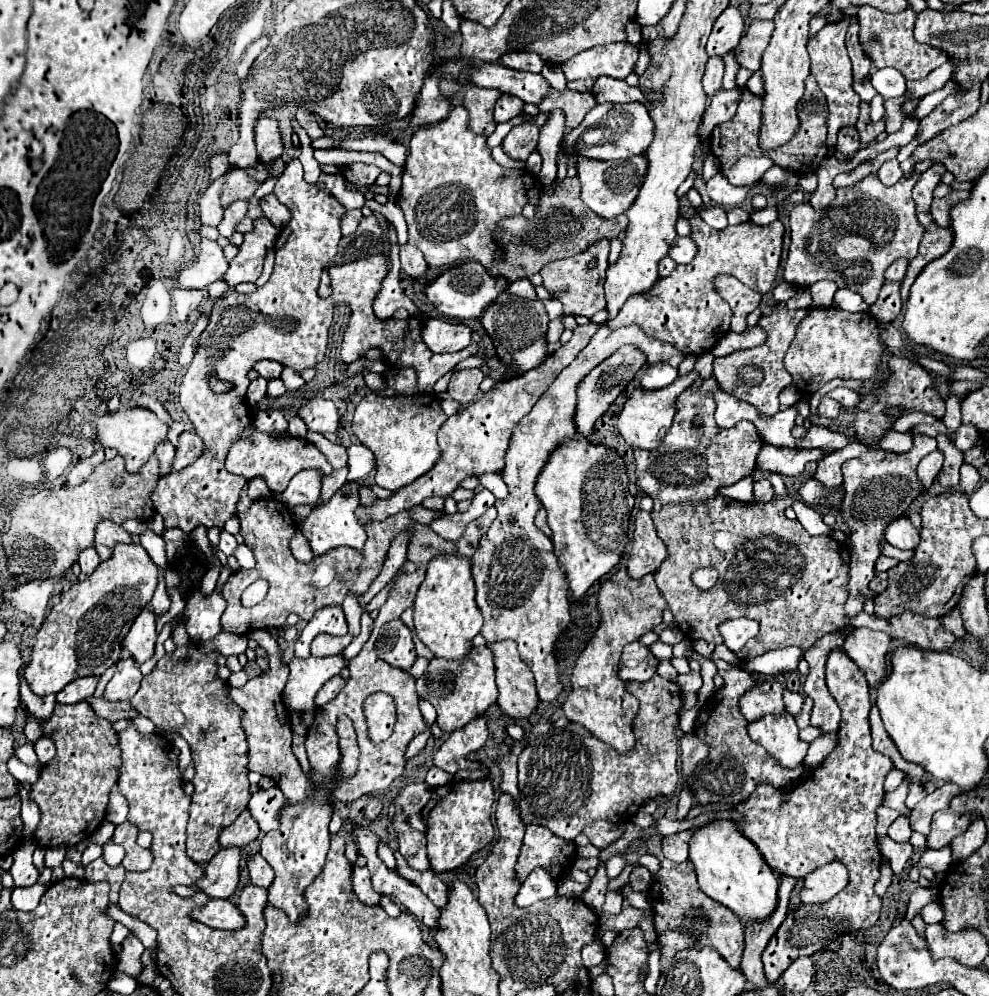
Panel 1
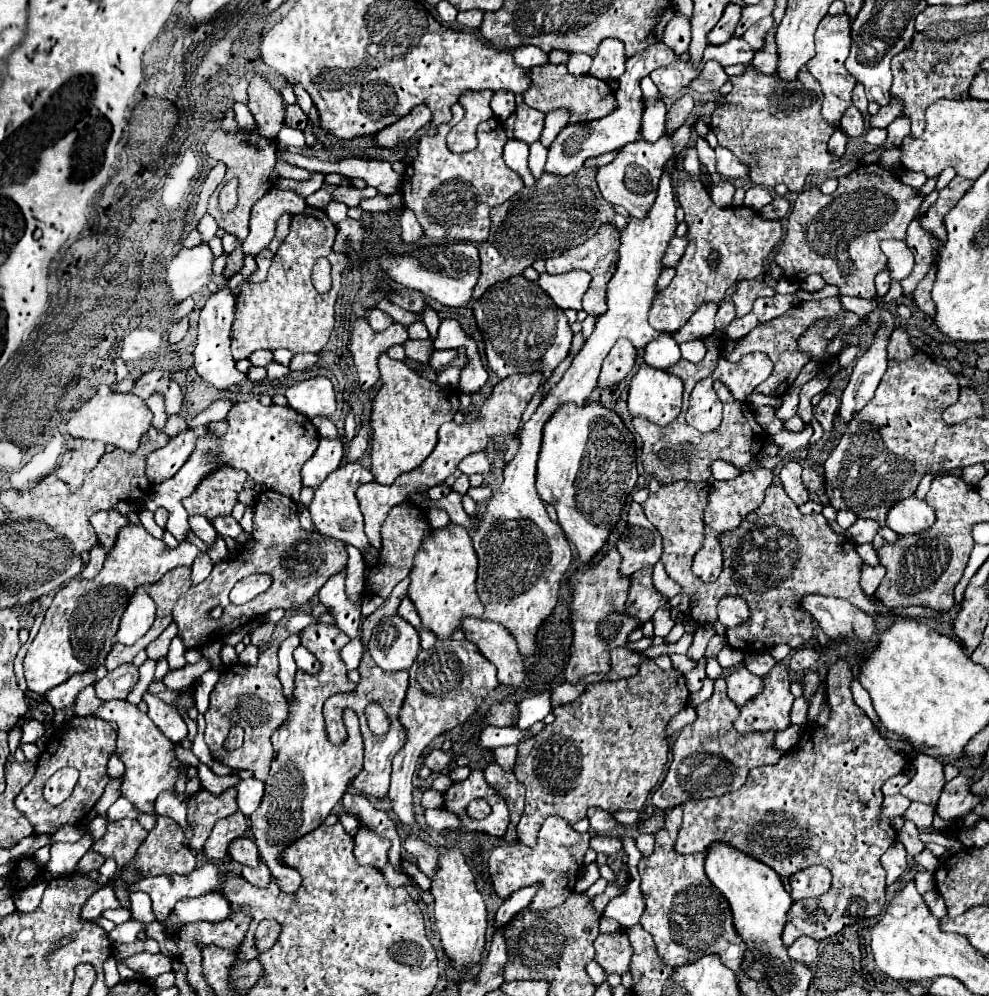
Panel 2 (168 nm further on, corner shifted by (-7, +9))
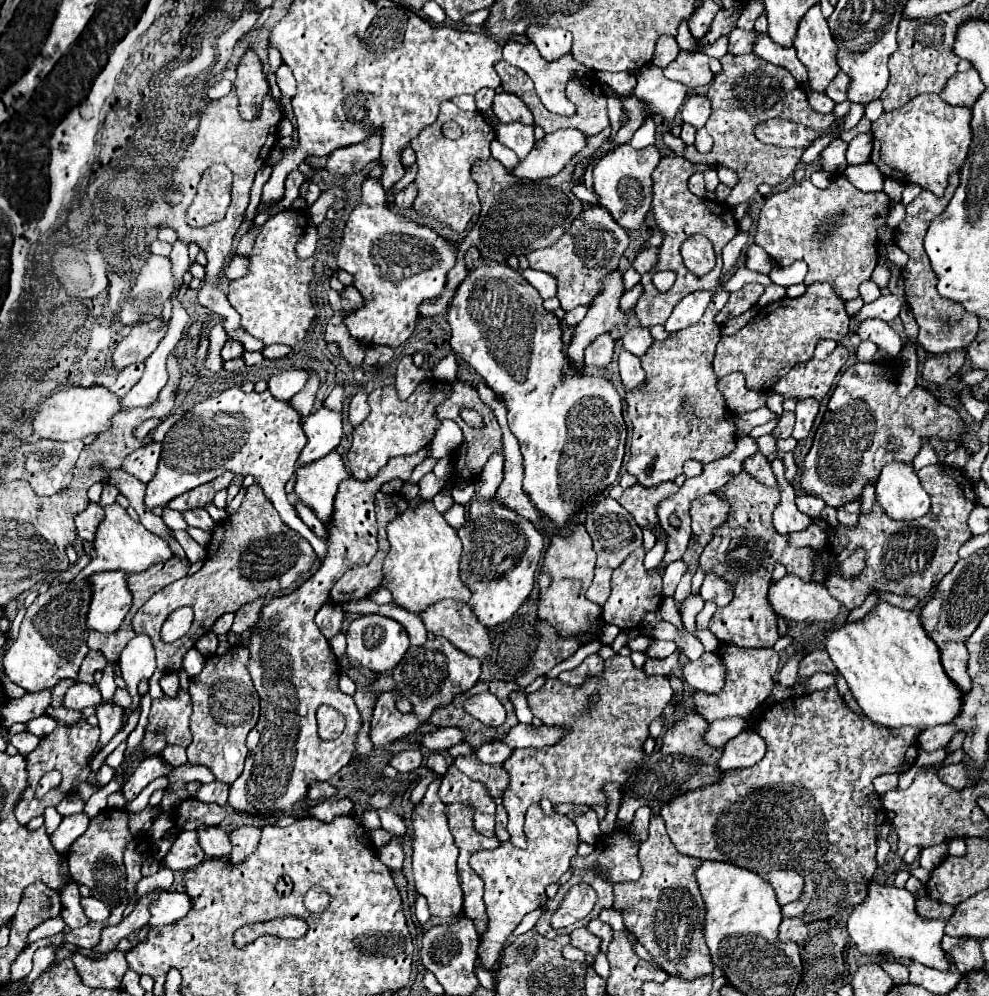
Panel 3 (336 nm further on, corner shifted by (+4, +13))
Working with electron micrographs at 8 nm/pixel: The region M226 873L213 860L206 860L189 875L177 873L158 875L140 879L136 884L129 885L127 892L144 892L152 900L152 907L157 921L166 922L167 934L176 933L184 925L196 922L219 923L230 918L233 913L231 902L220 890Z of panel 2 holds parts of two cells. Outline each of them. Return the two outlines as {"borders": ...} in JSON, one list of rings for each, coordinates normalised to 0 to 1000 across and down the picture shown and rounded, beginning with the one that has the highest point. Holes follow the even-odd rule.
{"borders":[[[[208,863],[191,879],[174,877],[149,881],[130,889],[127,895],[150,898],[159,925],[168,926],[180,905],[221,894],[228,880],[229,877],[215,863]]],[[[223,894],[180,905],[168,923],[169,938],[178,937],[186,929],[198,926],[221,927],[236,917],[234,906]]]]}

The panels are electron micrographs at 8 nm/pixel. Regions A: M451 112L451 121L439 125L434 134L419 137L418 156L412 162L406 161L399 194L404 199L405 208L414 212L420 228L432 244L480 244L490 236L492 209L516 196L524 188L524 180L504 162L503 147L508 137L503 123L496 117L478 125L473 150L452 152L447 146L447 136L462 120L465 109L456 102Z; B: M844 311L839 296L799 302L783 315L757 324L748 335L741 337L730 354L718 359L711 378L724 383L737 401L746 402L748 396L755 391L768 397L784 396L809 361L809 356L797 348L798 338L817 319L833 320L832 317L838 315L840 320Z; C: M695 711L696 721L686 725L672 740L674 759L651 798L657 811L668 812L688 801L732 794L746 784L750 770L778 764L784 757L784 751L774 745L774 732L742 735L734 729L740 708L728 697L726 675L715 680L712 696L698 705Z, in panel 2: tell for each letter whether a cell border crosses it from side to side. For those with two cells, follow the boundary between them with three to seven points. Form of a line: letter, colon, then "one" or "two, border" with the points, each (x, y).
A: one
B: two, border (724, 357), (736, 361), (747, 352), (762, 351), (772, 361), (771, 372), (754, 391)
C: one

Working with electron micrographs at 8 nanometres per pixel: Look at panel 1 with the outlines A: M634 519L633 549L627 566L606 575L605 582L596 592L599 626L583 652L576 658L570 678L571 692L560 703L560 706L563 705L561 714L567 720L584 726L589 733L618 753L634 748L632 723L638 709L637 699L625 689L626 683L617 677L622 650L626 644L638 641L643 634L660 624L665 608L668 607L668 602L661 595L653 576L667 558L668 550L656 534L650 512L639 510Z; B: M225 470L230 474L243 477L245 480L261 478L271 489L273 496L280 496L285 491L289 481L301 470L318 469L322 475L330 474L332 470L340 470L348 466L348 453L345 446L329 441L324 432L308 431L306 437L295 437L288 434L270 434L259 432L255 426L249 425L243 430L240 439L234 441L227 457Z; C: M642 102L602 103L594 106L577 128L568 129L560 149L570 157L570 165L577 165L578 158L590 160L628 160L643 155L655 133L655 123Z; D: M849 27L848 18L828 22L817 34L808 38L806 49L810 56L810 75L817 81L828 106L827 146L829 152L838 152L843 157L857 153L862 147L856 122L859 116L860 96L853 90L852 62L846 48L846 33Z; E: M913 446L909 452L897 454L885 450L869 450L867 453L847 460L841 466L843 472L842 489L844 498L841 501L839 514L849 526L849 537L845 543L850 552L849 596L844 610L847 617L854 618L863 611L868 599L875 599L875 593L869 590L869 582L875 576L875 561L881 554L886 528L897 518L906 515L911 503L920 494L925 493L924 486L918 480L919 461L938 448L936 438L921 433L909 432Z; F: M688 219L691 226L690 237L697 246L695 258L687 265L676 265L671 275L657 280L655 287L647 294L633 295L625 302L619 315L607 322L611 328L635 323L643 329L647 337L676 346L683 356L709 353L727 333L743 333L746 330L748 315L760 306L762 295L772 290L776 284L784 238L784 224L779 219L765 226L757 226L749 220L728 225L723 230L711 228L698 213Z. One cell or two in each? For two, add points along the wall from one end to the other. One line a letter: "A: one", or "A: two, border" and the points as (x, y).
A: two, border (626, 568), (626, 573), (632, 579), (652, 573)
B: two, border (305, 438), (322, 453), (333, 469)
C: one
D: two, border (854, 125), (845, 125), (839, 130), (834, 143), (835, 150)
E: one
F: two, border (762, 294), (733, 275), (720, 274), (713, 280), (713, 288), (731, 310), (730, 331)

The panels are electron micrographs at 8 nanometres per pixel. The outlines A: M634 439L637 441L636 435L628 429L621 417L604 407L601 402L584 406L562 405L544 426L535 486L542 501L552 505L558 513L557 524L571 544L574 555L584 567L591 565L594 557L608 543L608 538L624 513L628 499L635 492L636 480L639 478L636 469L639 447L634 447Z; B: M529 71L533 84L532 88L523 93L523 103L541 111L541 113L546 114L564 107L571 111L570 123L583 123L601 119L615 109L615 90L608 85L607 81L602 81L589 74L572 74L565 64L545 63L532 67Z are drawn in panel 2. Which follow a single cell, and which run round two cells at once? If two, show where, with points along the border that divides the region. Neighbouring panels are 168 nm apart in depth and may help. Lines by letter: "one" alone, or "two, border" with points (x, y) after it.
A: one
B: one

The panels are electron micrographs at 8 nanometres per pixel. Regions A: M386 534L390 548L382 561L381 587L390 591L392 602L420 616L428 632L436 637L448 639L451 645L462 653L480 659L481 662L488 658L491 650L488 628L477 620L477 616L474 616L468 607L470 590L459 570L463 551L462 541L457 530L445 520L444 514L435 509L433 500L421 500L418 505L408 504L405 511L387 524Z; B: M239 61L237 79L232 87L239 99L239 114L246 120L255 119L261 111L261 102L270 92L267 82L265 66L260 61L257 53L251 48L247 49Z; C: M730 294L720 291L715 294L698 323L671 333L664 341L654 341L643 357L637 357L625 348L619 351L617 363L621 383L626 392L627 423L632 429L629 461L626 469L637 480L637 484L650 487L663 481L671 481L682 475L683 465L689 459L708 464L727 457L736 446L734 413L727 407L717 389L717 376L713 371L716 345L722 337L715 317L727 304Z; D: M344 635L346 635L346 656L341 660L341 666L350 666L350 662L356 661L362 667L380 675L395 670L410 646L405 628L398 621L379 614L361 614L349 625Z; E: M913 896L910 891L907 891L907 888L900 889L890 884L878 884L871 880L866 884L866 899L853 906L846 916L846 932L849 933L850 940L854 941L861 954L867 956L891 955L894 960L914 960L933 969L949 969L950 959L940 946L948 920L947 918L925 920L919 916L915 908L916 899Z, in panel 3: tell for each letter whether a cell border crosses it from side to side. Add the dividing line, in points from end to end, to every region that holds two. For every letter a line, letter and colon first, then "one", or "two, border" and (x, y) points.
A: two, border (467, 603), (456, 598), (442, 598), (427, 606), (420, 615)
B: one
C: two, border (640, 358), (639, 362), (644, 378), (640, 384), (626, 392)
D: one
E: one

